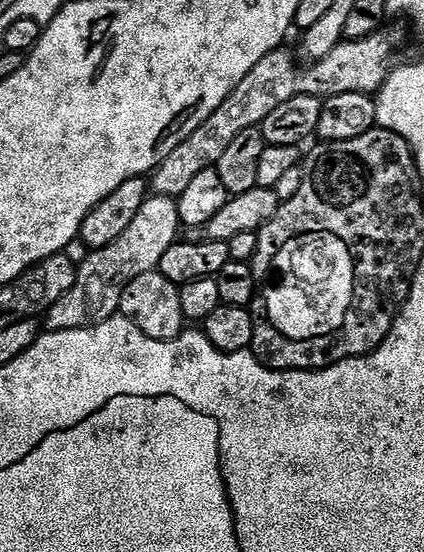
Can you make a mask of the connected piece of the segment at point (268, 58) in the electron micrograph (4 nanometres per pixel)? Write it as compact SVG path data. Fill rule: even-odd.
M383 29L363 39L347 39L332 49L327 56L318 62L311 62L308 67L297 67L292 56L286 49L270 51L262 58L260 65L232 89L232 93L204 121L191 133L187 139L182 139L168 157L164 157L162 164L154 168L152 180L152 191L155 195L168 195L177 197L188 189L188 185L201 171L209 171L217 168L220 156L232 140L240 137L244 129L257 127L262 124L264 117L276 109L276 105L284 105L297 95L316 95L325 97L328 95L339 95L340 93L364 93L373 96L382 88L382 82L392 70L390 58L394 55L394 39Z

